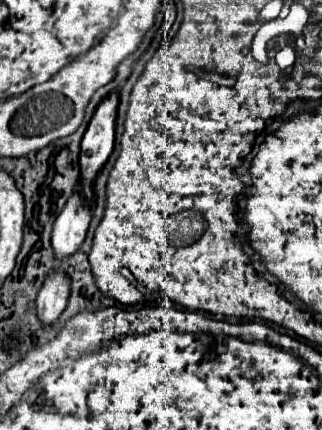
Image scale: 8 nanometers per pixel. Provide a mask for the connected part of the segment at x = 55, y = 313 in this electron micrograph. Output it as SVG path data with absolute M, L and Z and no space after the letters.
M51 272L37 296L37 318L41 320L43 326L53 326L59 320L67 306L67 298L69 298L67 278L63 278L63 274Z

